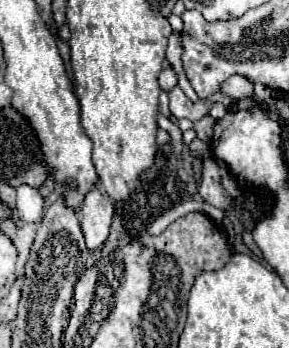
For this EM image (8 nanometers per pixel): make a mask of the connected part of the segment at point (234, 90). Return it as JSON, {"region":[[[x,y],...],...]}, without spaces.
{"region":[[[235,77],[225,85],[225,93],[233,99],[245,99],[253,95],[253,83],[243,79],[243,77]]]}

